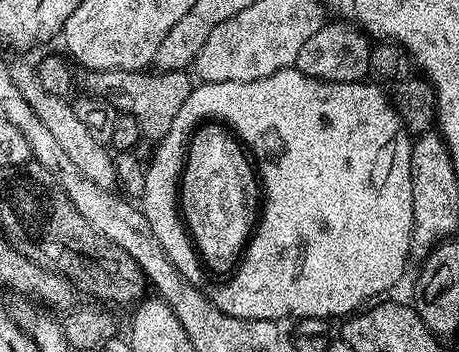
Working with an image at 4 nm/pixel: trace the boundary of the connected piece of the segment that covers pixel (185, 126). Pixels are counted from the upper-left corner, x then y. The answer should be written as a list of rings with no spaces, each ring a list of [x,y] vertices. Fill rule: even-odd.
[[[291,67],[291,68],[288,68],[288,69],[281,69],[281,70],[280,70],[280,71],[276,71],[276,72],[275,72],[275,73],[273,73],[273,74],[272,74],[272,75],[268,75],[268,76],[267,76],[267,77],[265,77],[265,78],[264,78],[264,79],[252,79],[252,80],[251,80],[251,81],[229,81],[229,82],[228,82],[228,83],[212,83],[212,82],[211,82],[211,81],[207,81],[207,82],[205,82],[205,83],[198,83],[198,84],[195,84],[195,85],[194,85],[194,86],[193,86],[193,88],[191,88],[191,91],[190,91],[190,94],[189,94],[189,95],[188,95],[188,99],[184,99],[184,107],[180,107],[180,115],[176,115],[176,120],[175,120],[175,121],[173,121],[173,122],[172,122],[172,131],[168,131],[168,135],[164,135],[164,136],[163,136],[163,137],[162,137],[162,140],[161,140],[161,141],[159,141],[159,142],[157,142],[157,145],[156,145],[156,148],[155,148],[155,149],[158,149],[158,150],[156,150],[156,151],[155,151],[155,153],[154,153],[154,158],[152,158],[152,159],[151,159],[151,161],[150,161],[150,159],[149,159],[149,161],[148,161],[148,168],[147,168],[147,170],[146,170],[146,189],[145,189],[145,190],[144,190],[144,192],[142,192],[142,196],[141,196],[141,198],[140,198],[140,201],[141,201],[141,204],[142,204],[142,205],[143,205],[143,206],[144,206],[144,210],[145,210],[145,212],[146,212],[146,215],[147,215],[147,219],[148,219],[148,221],[149,221],[149,222],[150,222],[150,224],[151,224],[151,225],[152,225],[152,231],[154,231],[154,232],[155,232],[155,235],[156,235],[156,237],[157,237],[157,239],[158,239],[158,240],[159,240],[159,241],[160,241],[160,246],[162,246],[162,247],[163,247],[163,249],[164,249],[164,251],[165,251],[165,252],[166,252],[166,255],[167,255],[167,257],[168,257],[168,259],[170,259],[170,260],[171,260],[171,261],[172,261],[172,263],[174,263],[174,264],[175,264],[175,267],[176,267],[176,268],[178,268],[178,269],[179,269],[179,271],[180,271],[180,274],[181,274],[181,275],[184,275],[184,277],[185,277],[185,278],[186,278],[186,280],[187,280],[187,281],[188,281],[188,283],[190,283],[190,284],[192,284],[192,285],[194,285],[194,286],[195,286],[195,287],[196,287],[196,288],[198,288],[198,289],[201,289],[201,290],[202,290],[202,294],[203,294],[203,296],[204,296],[204,297],[206,297],[206,298],[207,298],[207,300],[209,300],[209,301],[211,301],[211,303],[212,303],[212,304],[214,304],[214,305],[215,305],[215,306],[216,306],[216,308],[218,308],[218,309],[219,309],[219,310],[220,310],[220,311],[222,311],[222,312],[223,312],[223,313],[226,313],[226,314],[228,314],[228,316],[236,316],[236,317],[239,317],[239,318],[240,318],[240,319],[246,319],[246,320],[270,320],[270,321],[276,321],[276,322],[281,322],[281,321],[282,321],[282,320],[283,320],[283,318],[282,318],[282,317],[294,317],[294,318],[293,318],[293,319],[301,319],[301,318],[304,318],[304,317],[325,317],[325,318],[327,318],[327,319],[333,319],[333,317],[342,317],[342,316],[343,316],[343,317],[342,317],[342,318],[345,318],[345,317],[346,317],[346,316],[347,316],[347,315],[350,315],[350,314],[353,314],[353,313],[354,313],[354,312],[355,312],[355,311],[358,311],[358,310],[361,310],[361,309],[362,309],[362,308],[363,308],[363,306],[365,306],[365,305],[366,305],[366,304],[367,304],[367,303],[370,303],[370,302],[373,302],[373,301],[374,301],[374,300],[375,300],[375,299],[378,299],[378,298],[381,298],[381,297],[382,297],[382,296],[383,296],[383,295],[386,295],[386,294],[382,294],[382,295],[381,295],[381,293],[386,293],[386,292],[388,292],[388,291],[389,291],[389,289],[390,289],[390,288],[392,288],[392,287],[393,287],[393,285],[394,285],[394,284],[396,284],[396,283],[397,283],[397,281],[398,281],[398,280],[400,280],[400,279],[401,279],[401,277],[402,277],[402,272],[404,272],[404,271],[405,271],[405,269],[406,269],[406,260],[408,260],[408,259],[409,259],[409,260],[411,260],[411,257],[412,257],[412,254],[411,254],[411,251],[410,251],[410,240],[411,240],[411,239],[412,239],[412,179],[411,179],[411,178],[410,178],[410,147],[411,147],[411,144],[412,144],[412,137],[411,137],[411,134],[409,134],[409,133],[407,133],[407,132],[406,132],[406,130],[405,130],[405,129],[403,129],[403,127],[402,127],[402,122],[401,122],[401,121],[399,121],[399,120],[398,120],[398,113],[397,113],[397,111],[396,111],[396,110],[394,110],[394,107],[393,107],[393,105],[391,105],[391,104],[390,104],[390,99],[389,99],[389,96],[387,96],[387,94],[386,94],[386,93],[385,93],[385,92],[383,92],[383,90],[382,90],[382,93],[381,93],[381,91],[380,91],[380,90],[378,90],[378,89],[377,89],[377,87],[376,87],[376,86],[374,86],[374,85],[370,85],[370,84],[371,84],[371,83],[367,83],[367,82],[366,82],[366,81],[357,81],[357,82],[356,82],[356,83],[332,83],[332,82],[331,82],[331,81],[321,81],[321,80],[320,80],[320,79],[312,79],[312,78],[311,78],[311,77],[309,77],[309,76],[308,76],[308,75],[304,75],[304,74],[303,74],[303,73],[302,73],[302,72],[301,72],[301,71],[299,71],[299,70],[298,70],[298,69],[295,69],[295,68],[293,68],[293,67]]]

